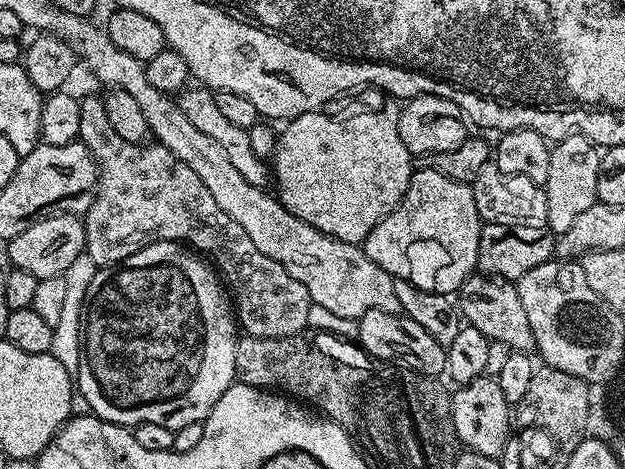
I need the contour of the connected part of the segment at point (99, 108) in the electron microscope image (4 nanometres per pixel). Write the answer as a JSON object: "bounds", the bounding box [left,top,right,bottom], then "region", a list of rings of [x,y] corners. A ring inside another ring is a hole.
{"bounds":[78,96,313,338],"region":[[[100,96],[80,98],[78,132],[79,141],[84,143],[90,156],[96,159],[96,196],[83,219],[86,232],[84,248],[96,267],[115,266],[117,262],[124,262],[134,256],[134,252],[155,242],[187,244],[193,251],[211,259],[215,269],[222,275],[234,299],[234,314],[238,319],[239,329],[247,337],[285,338],[305,333],[310,308],[313,306],[306,284],[294,280],[294,276],[290,276],[290,272],[286,272],[286,268],[282,268],[278,260],[270,260],[270,256],[258,252],[258,247],[251,242],[250,236],[246,236],[246,232],[242,232],[242,227],[235,220],[230,220],[230,216],[226,216],[222,208],[218,208],[218,203],[214,201],[214,196],[210,196],[206,184],[202,184],[202,180],[189,165],[178,160],[178,156],[174,156],[174,152],[170,152],[165,146],[140,145],[122,140],[122,136],[114,132],[110,116],[106,116],[103,97]]]}

